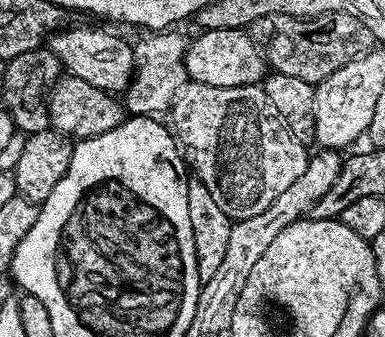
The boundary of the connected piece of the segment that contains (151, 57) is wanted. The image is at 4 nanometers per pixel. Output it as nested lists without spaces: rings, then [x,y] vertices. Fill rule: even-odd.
[[[156,30],[144,34],[140,41],[135,41],[136,71],[132,80],[122,93],[122,103],[125,113],[134,116],[155,117],[156,112],[167,113],[176,96],[189,83],[188,71],[184,65],[184,55],[188,49],[189,37],[184,37],[177,30]]]

